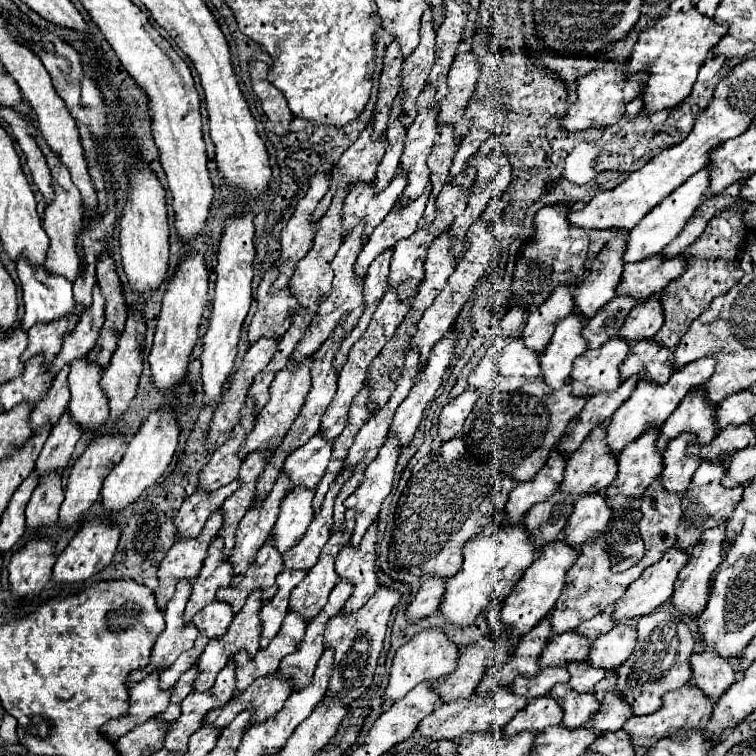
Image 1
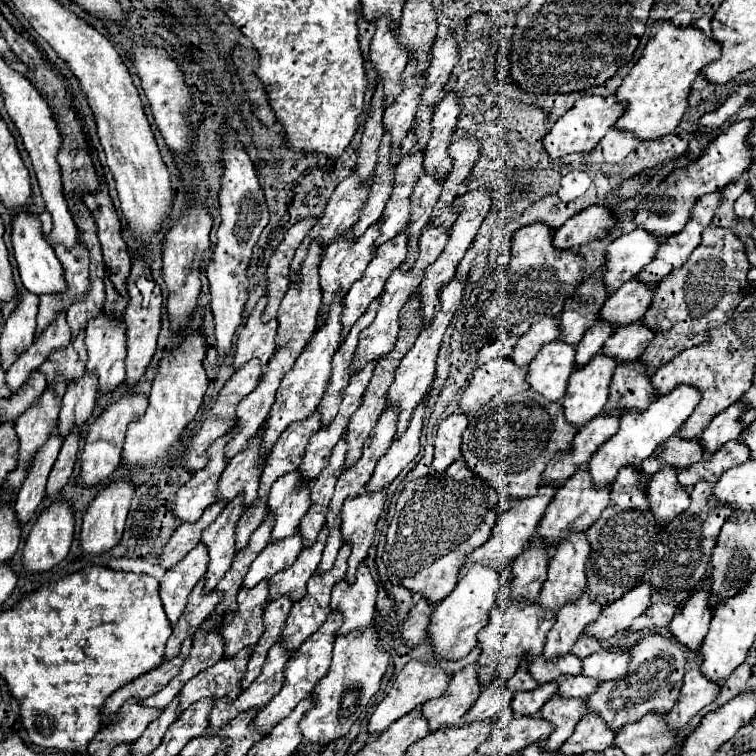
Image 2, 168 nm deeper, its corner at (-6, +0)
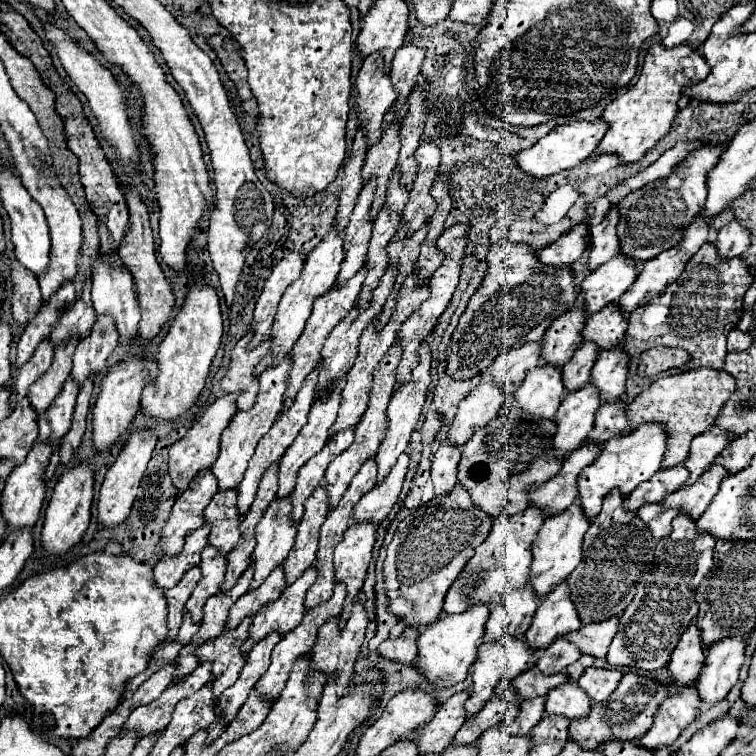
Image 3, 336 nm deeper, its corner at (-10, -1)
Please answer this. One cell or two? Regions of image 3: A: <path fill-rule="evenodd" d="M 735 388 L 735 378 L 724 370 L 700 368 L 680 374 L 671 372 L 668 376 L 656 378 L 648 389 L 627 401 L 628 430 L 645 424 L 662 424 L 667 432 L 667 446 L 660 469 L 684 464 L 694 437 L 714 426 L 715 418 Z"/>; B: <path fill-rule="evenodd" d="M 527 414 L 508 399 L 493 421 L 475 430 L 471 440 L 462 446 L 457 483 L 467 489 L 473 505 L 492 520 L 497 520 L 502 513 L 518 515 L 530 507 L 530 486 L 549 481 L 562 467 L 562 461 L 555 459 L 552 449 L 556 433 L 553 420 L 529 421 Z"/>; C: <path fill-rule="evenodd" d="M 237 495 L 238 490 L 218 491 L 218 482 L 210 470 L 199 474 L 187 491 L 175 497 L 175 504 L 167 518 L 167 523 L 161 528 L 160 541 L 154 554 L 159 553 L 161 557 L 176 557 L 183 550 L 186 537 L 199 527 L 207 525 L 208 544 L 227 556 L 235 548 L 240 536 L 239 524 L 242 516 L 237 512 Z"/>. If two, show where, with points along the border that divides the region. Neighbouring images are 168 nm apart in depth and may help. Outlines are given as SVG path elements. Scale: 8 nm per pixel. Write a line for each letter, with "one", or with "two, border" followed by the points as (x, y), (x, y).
A: one
B: one
C: two, border (218, 491), (202, 511), (204, 524)

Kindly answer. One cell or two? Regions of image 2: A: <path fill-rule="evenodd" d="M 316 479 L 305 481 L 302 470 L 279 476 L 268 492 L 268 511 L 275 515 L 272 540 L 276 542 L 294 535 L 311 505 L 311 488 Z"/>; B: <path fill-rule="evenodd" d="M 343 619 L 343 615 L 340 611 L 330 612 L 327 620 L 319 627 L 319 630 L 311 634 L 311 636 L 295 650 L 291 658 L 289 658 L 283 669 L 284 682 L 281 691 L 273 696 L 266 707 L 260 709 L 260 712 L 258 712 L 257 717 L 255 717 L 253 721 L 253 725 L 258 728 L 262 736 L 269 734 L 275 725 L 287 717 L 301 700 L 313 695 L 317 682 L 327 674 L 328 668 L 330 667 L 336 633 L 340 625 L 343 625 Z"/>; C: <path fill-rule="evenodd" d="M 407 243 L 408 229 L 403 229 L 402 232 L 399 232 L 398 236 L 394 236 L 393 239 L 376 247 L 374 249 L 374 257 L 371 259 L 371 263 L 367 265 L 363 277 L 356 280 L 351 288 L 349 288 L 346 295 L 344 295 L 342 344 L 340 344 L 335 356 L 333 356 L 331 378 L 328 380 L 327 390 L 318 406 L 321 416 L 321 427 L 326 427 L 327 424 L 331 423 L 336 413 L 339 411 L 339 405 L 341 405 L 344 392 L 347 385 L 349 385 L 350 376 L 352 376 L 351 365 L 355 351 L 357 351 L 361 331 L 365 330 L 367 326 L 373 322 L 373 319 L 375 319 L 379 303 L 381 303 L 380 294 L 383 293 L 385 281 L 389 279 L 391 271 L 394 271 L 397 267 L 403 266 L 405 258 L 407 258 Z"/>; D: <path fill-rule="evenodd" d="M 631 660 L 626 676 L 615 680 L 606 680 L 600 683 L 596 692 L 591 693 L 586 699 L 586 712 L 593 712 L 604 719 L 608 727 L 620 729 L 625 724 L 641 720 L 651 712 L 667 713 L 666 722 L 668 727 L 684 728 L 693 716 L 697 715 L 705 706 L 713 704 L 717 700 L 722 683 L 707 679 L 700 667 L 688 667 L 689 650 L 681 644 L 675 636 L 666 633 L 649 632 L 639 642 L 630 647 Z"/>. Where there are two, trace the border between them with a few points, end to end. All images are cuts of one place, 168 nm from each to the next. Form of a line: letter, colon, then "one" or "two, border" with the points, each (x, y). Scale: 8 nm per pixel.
A: one
B: one
C: two, border (379, 295), (350, 326), (343, 339)
D: two, border (687, 666), (683, 673), (676, 702), (667, 713)

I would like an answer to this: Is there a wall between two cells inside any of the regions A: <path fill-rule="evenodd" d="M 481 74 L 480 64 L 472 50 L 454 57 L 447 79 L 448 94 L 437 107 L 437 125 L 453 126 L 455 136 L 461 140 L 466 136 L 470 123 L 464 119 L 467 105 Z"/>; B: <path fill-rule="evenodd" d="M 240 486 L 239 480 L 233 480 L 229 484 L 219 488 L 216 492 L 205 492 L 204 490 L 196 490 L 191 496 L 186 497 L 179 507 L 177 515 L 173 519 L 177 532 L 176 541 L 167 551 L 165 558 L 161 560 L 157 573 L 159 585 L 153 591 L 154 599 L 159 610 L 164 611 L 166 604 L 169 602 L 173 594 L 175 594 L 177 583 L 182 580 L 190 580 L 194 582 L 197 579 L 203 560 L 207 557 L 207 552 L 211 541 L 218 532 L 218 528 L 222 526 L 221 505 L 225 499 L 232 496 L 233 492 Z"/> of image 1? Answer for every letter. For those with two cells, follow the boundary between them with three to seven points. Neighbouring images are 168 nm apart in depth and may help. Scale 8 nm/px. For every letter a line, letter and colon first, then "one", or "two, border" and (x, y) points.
A: one
B: two, border (219, 509), (204, 522), (196, 536), (189, 539), (176, 539)

